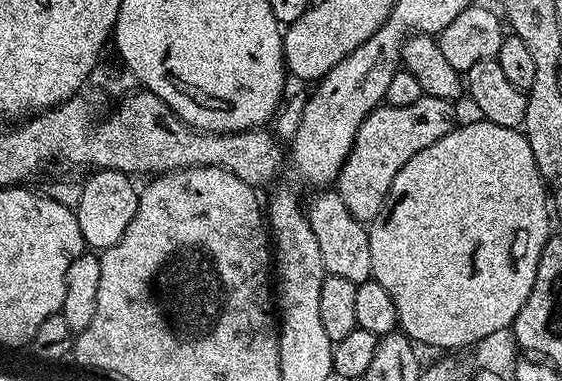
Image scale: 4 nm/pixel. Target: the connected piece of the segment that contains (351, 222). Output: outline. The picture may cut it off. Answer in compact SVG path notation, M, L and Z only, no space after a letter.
M326 188L308 202L308 221L312 233L316 236L316 244L320 244L320 260L324 264L327 275L344 276L344 280L368 282L372 278L372 248L370 247L370 231L352 212L348 212L348 204L340 200L337 189Z

